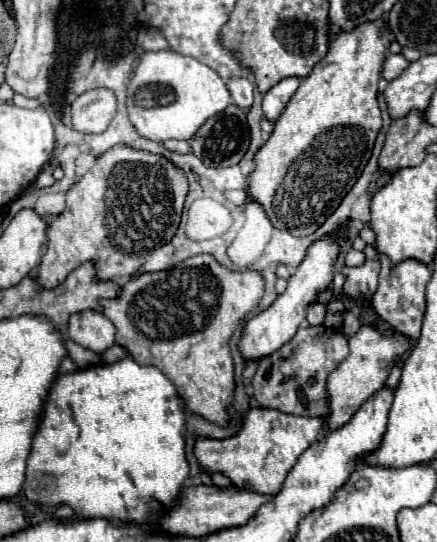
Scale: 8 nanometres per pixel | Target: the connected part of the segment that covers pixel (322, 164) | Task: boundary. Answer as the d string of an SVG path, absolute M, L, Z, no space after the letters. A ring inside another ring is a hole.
M382 18L364 22L350 32L338 32L328 54L300 82L300 88L284 108L282 116L276 120L272 136L256 154L256 170L250 174L248 182L248 194L264 206L270 222L276 228L286 226L292 236L312 234L338 208L344 194L348 194L348 190L360 178L366 162L370 160L376 134L382 128L382 114L376 100L378 80L382 78L382 64L392 42L394 32Z

